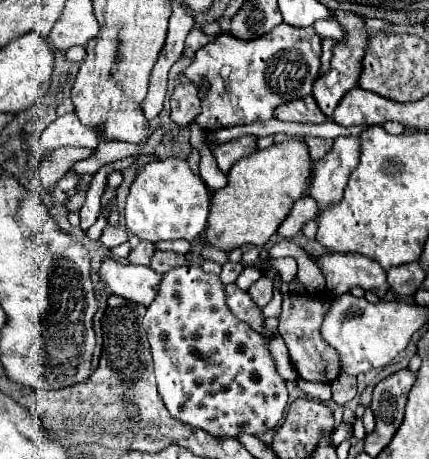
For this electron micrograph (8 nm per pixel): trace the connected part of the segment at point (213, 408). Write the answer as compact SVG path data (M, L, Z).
M196 265L176 267L162 275L158 295L146 311L144 327L152 347L158 393L172 417L200 427L214 437L238 437L240 433L260 435L280 423L288 405L286 383L278 377L262 337L248 323L238 321L226 307L224 285L218 275L202 273Z

